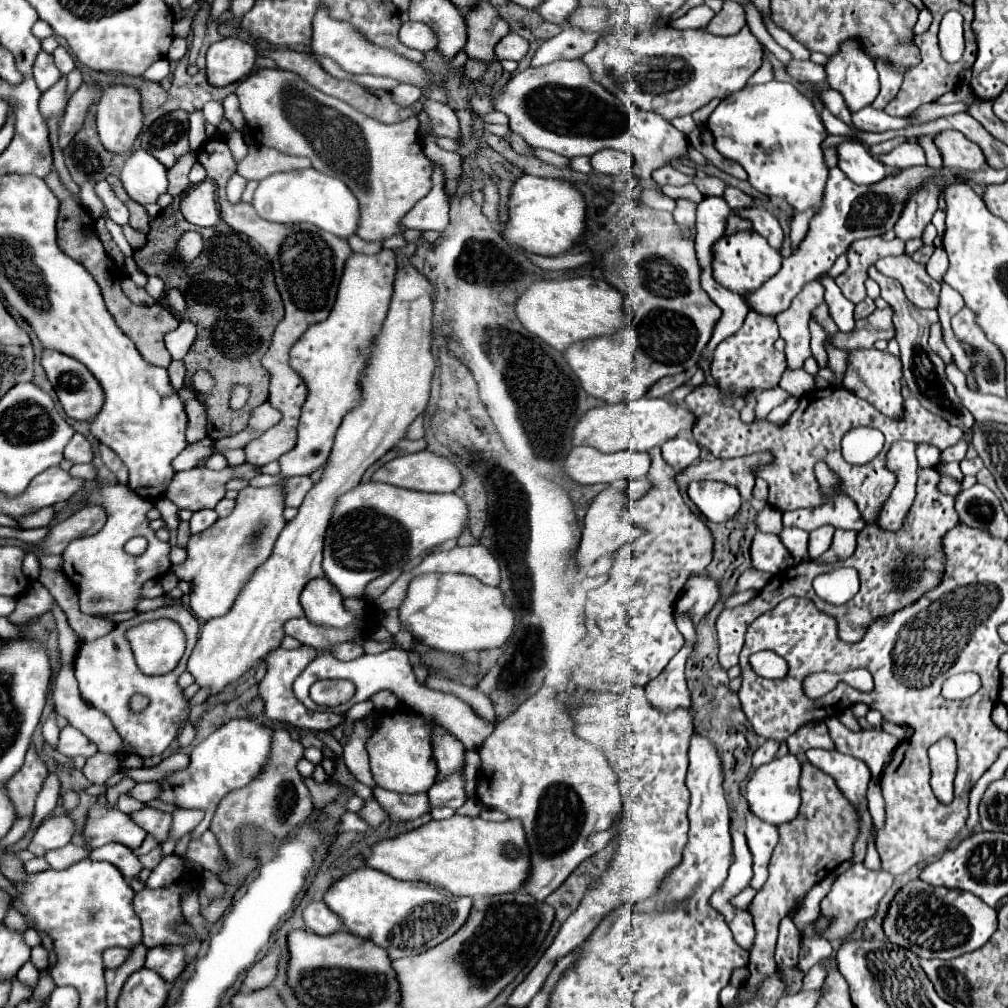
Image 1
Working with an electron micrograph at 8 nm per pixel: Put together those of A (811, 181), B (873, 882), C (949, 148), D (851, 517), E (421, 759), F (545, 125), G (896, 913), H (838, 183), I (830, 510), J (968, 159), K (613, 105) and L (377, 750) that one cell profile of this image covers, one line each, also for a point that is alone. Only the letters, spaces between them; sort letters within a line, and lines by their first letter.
A
B
C J
D I
E L
F K
G
H

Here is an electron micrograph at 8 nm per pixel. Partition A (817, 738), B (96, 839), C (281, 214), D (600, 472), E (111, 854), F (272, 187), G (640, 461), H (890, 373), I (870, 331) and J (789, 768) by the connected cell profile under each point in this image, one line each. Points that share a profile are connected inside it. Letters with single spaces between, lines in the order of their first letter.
A
B
C F
D G
E
H
I
J

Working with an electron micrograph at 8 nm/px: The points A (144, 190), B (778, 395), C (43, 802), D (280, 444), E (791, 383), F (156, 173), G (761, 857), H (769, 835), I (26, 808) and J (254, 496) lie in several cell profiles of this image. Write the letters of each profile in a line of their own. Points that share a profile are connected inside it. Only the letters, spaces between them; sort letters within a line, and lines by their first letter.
A F
B
C
D
E
G H
I
J

